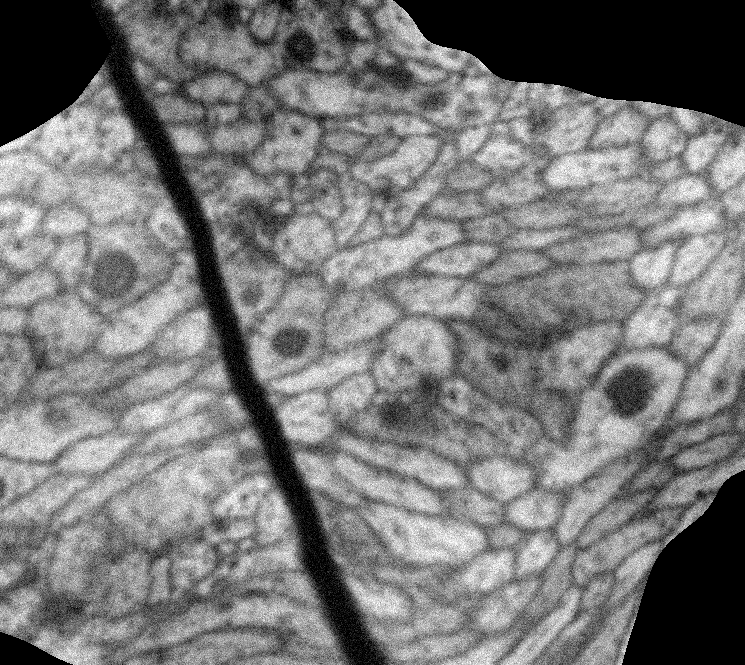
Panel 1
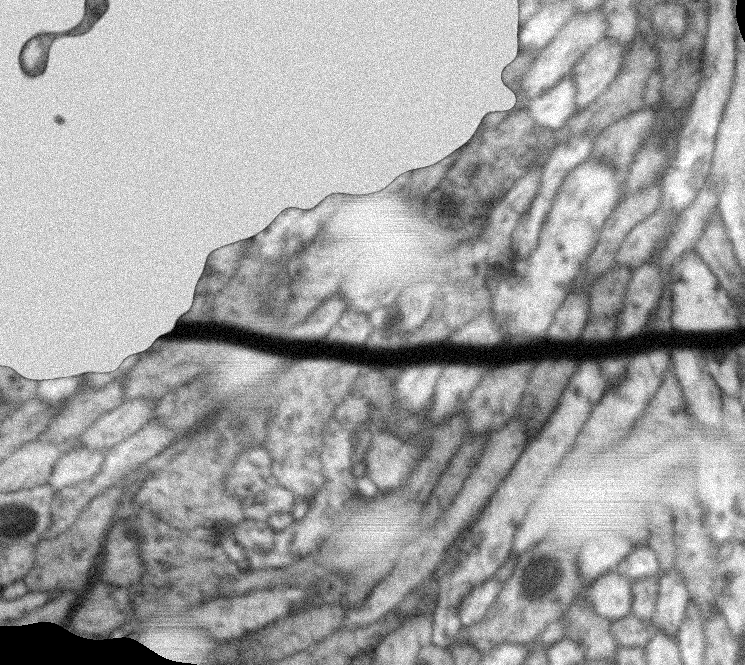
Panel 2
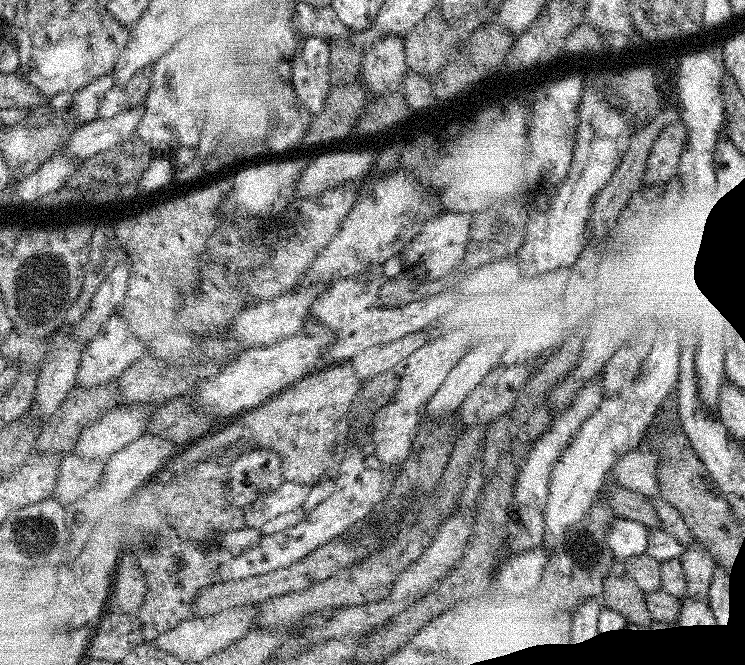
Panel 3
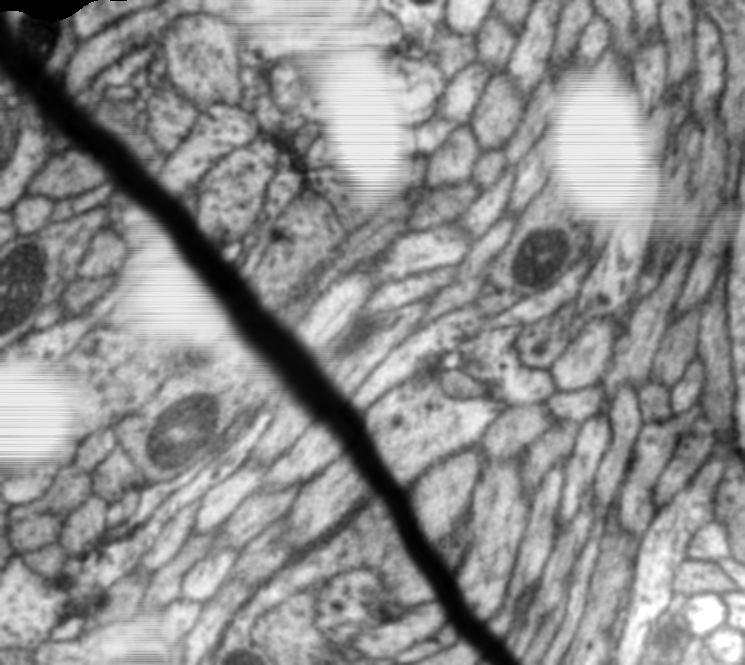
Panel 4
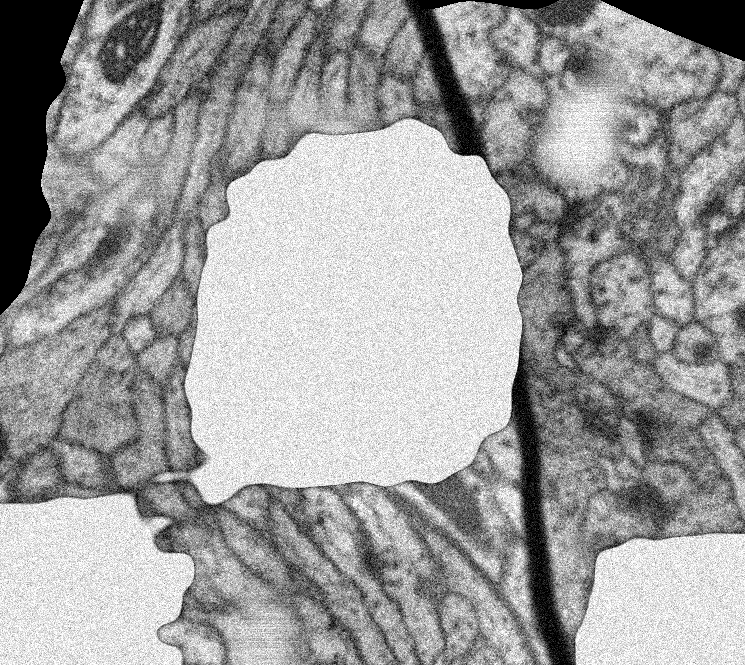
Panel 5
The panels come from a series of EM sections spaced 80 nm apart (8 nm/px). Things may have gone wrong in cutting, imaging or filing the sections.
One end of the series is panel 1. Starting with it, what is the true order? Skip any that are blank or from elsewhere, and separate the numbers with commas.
1, 2, 3, 4, 5

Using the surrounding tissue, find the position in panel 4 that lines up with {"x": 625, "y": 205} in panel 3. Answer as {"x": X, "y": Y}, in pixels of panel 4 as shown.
{"x": 671, "y": 318}

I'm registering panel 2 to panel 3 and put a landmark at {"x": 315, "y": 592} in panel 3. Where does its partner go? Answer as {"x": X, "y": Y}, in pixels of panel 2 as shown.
{"x": 321, "y": 595}

